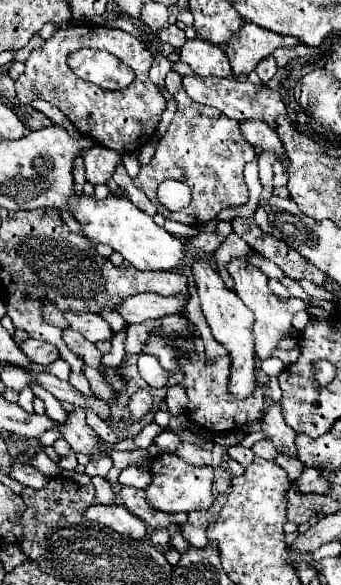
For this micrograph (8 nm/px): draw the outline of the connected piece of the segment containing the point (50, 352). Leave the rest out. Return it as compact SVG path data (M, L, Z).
M28 338L28 340L22 340L22 342L16 342L16 346L18 346L32 362L42 364L42 366L46 366L46 364L58 360L58 350L56 350L52 344L48 344L48 342Z

